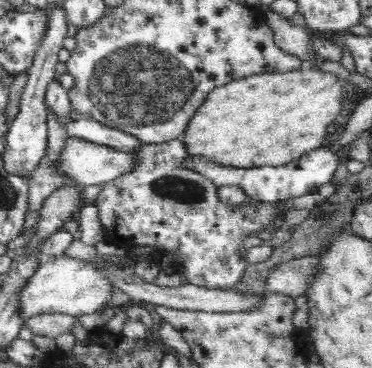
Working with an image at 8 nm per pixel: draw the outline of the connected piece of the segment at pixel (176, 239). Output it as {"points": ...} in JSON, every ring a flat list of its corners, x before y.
{"points":[[183,135,161,144,145,144,137,150,140,163,131,172,119,176,115,180,100,184,100,193,93,204,99,208,99,217,105,227,105,232,114,244,121,243,124,238,131,238,135,246,156,246,165,254,177,254,179,261,176,266,184,270,187,282,202,288,234,289,247,266,247,261,241,256,241,244,250,236,255,236,272,221,277,209,291,210,295,208,313,208,323,202,321,196,293,198,286,202,257,203,247,207,228,206,218,197,218,186,212,180,201,176,198,172,189,170,184,165,187,145]]}

